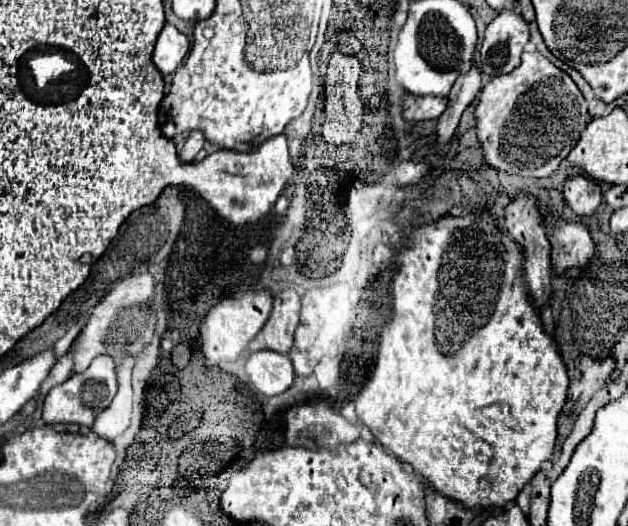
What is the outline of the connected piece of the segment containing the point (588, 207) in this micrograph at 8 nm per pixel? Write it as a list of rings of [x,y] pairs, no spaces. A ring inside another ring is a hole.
[[[577,175],[571,181],[567,181],[563,195],[577,217],[593,215],[601,203],[601,197],[603,197],[601,185],[589,177],[583,177],[583,175]]]

